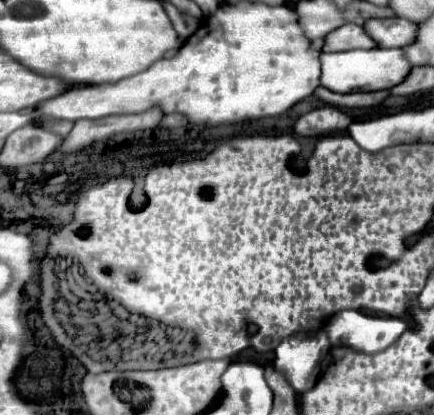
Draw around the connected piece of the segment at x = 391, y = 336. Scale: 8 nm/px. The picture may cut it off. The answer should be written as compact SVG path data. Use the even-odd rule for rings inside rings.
M341 311L325 327L331 347L349 347L357 353L385 351L408 328L397 317L365 315L361 311Z

